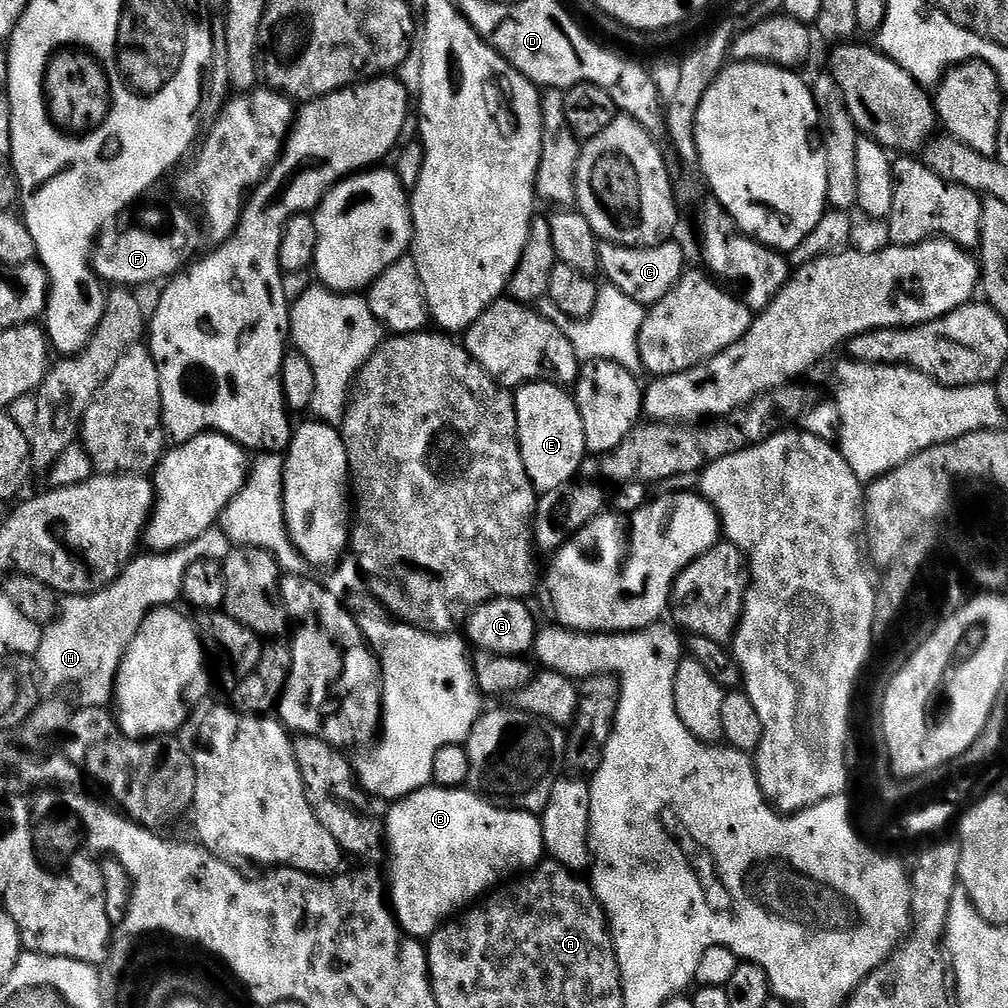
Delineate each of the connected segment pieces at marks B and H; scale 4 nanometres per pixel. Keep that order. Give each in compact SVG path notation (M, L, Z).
M429 786L389 807L386 860L388 856L392 863L388 868L392 875L390 907L407 935L431 936L457 910L479 901L505 878L527 873L545 859L537 813L497 806L491 799L468 791Z
M214 526L190 544L172 552L147 553L139 555L125 565L119 578L99 592L87 596L65 597L60 604L58 617L41 629L36 665L41 683L48 689L62 688L70 684L77 686L85 707L107 707L115 693L117 670L130 642L140 632L141 623L154 608L167 607L177 603L181 597L182 578L186 570L195 567L202 560L222 562L229 555L232 543L223 531Z

